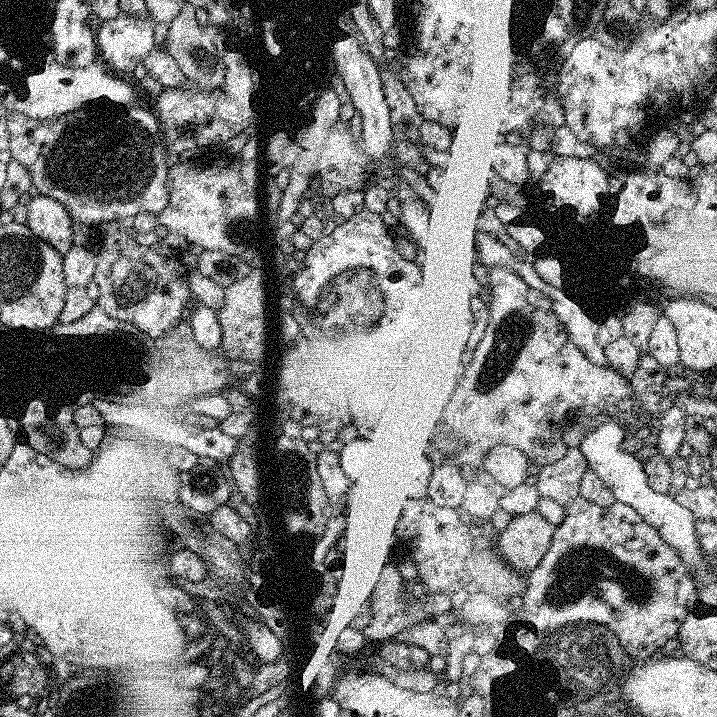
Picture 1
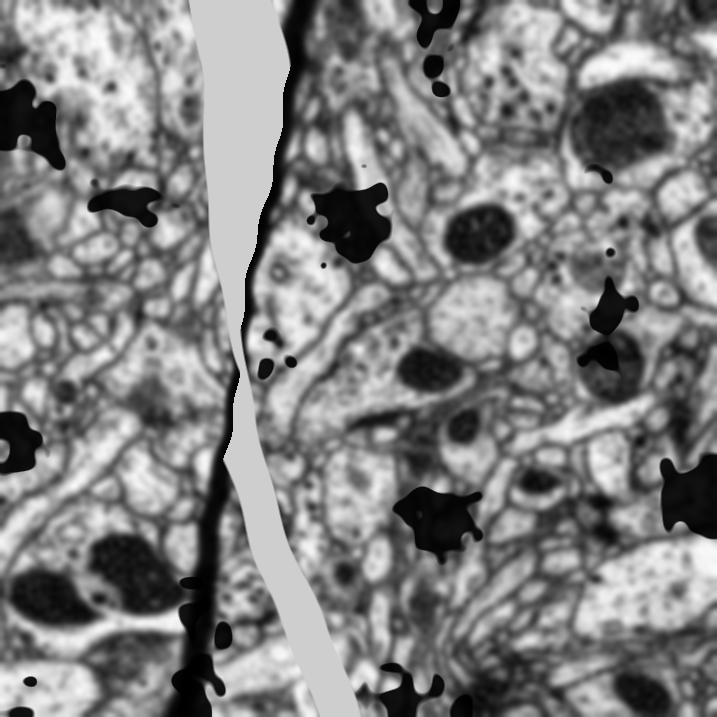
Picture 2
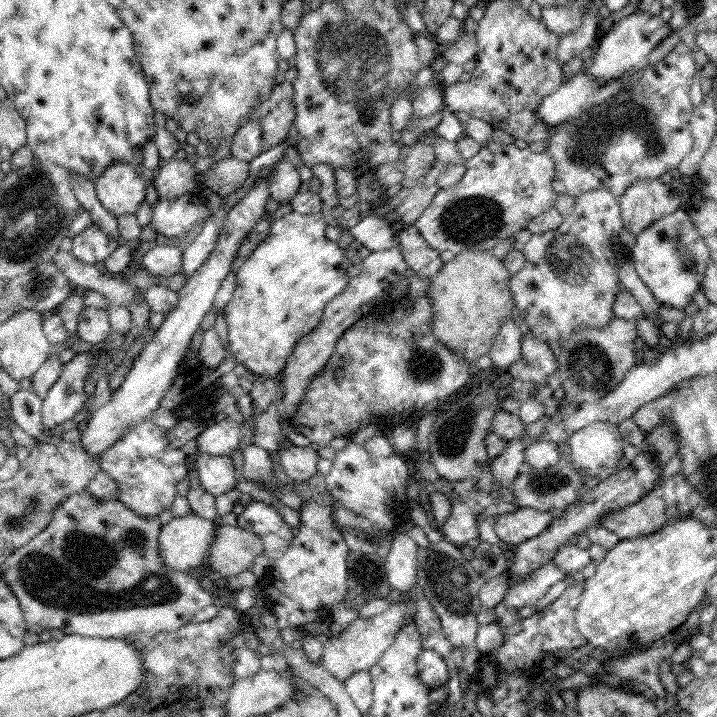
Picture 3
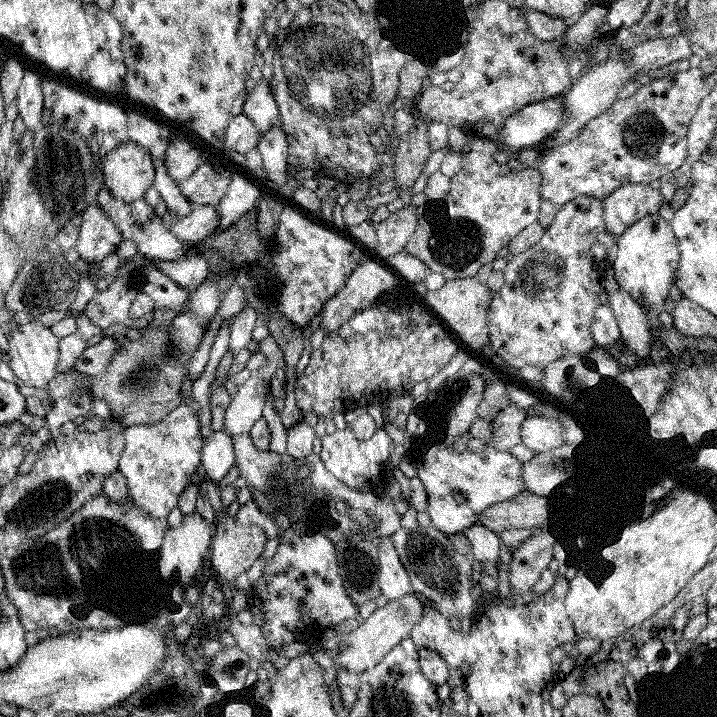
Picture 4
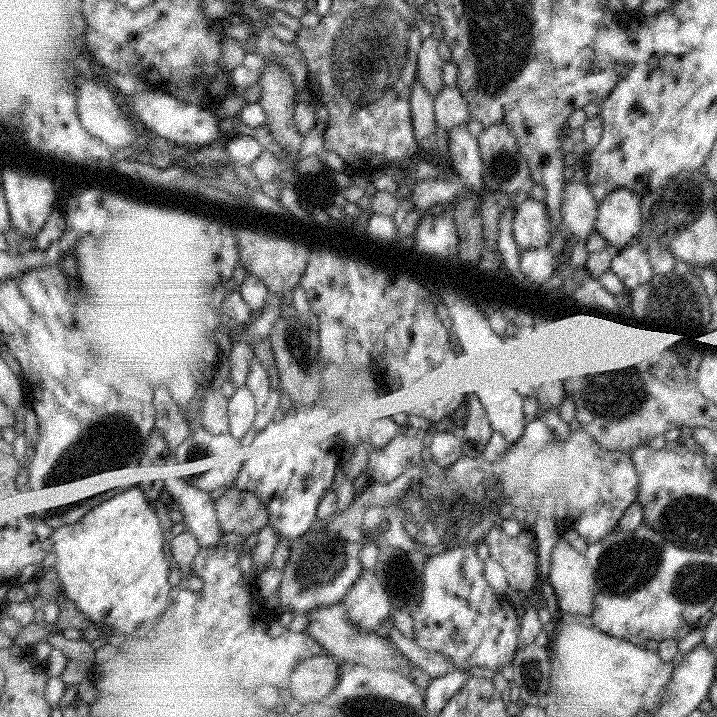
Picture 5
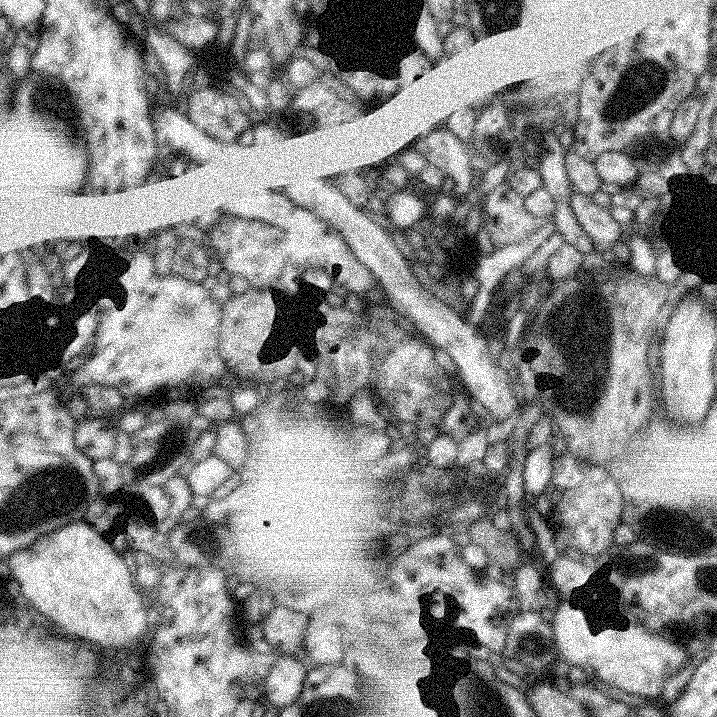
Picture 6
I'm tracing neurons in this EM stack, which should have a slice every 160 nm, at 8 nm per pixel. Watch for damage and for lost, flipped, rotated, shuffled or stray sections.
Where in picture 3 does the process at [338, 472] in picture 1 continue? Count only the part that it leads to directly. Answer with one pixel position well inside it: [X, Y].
[310, 577]

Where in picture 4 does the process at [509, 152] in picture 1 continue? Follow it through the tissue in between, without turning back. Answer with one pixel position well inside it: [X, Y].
[183, 157]

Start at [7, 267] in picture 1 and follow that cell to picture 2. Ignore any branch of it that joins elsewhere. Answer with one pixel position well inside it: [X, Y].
[714, 253]

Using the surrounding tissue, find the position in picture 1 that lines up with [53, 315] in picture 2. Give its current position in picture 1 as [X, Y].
[652, 319]

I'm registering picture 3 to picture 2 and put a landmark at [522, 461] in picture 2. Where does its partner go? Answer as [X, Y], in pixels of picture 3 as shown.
[515, 470]

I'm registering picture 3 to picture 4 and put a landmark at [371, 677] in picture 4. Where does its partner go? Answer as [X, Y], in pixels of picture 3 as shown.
[373, 668]

